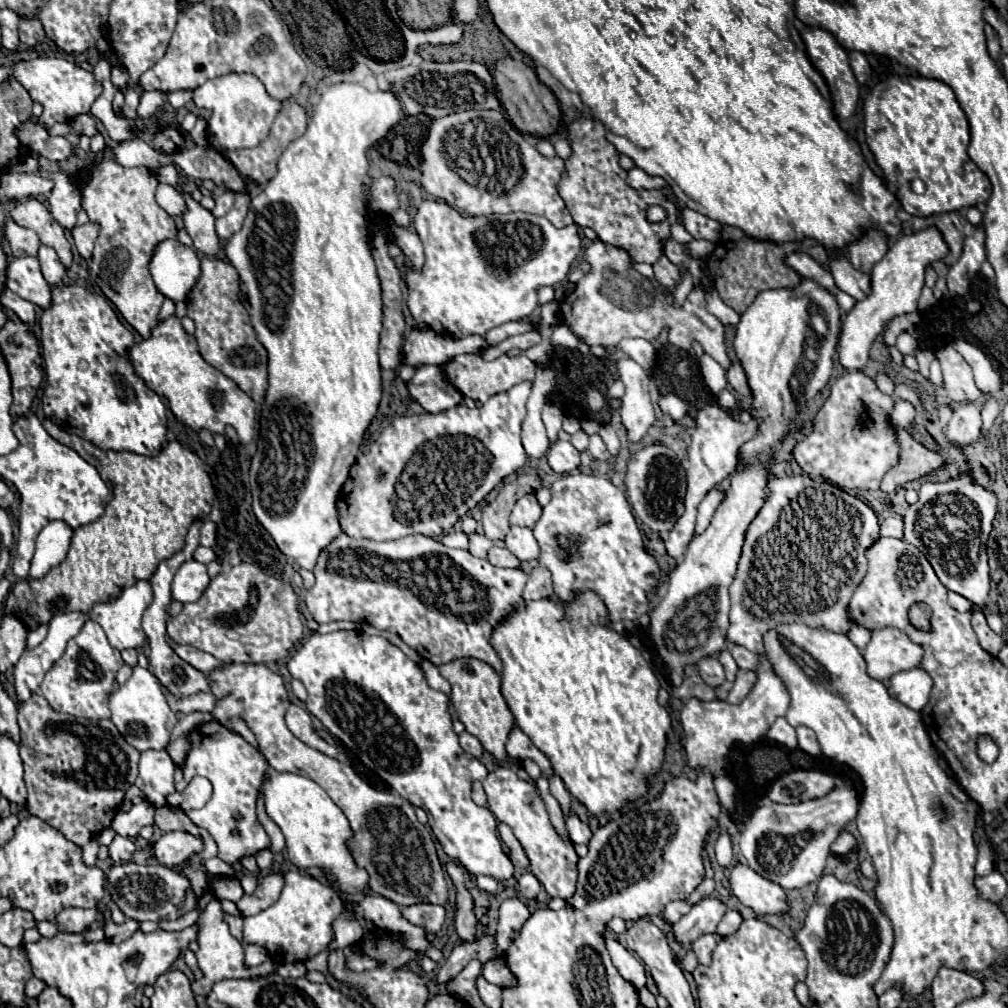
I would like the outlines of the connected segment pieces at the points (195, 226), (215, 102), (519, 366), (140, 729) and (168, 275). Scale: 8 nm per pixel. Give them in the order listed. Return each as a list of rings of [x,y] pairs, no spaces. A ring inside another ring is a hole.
[[[181,192],[181,194],[187,208],[181,218],[187,234],[193,238],[193,246],[207,256],[215,256],[219,250],[219,236],[215,234],[215,226],[213,226],[215,218],[211,216],[209,210],[205,210],[199,202],[195,202],[189,192]]]
[[[227,74],[207,80],[203,86],[193,90],[193,102],[197,108],[211,110],[209,136],[211,144],[219,150],[239,150],[257,146],[261,142],[261,136],[269,134],[271,124],[281,108],[281,102],[273,100],[265,92],[265,86],[251,74]]]
[[[461,354],[461,356],[451,358],[445,364],[447,378],[457,386],[457,390],[463,396],[467,396],[471,400],[477,400],[477,402],[487,402],[497,392],[505,392],[505,390],[509,390],[511,386],[515,386],[519,382],[533,380],[535,378],[535,370],[537,370],[535,362],[531,362],[525,354],[519,354],[519,356],[501,354],[499,358],[495,358],[491,362],[485,362],[483,358],[473,356],[473,354]]]
[[[135,666],[131,678],[109,696],[109,708],[111,708],[111,722],[119,728],[121,736],[137,750],[141,752],[143,750],[161,750],[169,744],[169,734],[173,726],[177,724],[177,716],[167,706],[161,686],[149,670]]]
[[[179,240],[159,242],[153,250],[149,270],[157,290],[173,302],[183,302],[201,274],[197,254]]]

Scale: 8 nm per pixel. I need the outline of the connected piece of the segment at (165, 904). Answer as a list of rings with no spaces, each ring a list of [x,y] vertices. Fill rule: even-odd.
[[[133,862],[113,864],[107,870],[107,892],[127,918],[135,918],[139,922],[177,920],[179,916],[197,906],[193,892],[189,892],[189,880],[179,876],[177,870],[161,864],[147,864],[147,866],[137,866]]]

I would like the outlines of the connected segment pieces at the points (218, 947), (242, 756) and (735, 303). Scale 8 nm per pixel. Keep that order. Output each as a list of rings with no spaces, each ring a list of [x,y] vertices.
[[[213,898],[203,910],[201,916],[197,920],[197,942],[199,942],[199,950],[197,950],[197,962],[199,968],[203,972],[203,978],[191,983],[192,991],[197,996],[207,996],[211,986],[219,980],[225,978],[247,978],[247,968],[243,966],[243,946],[239,940],[235,940],[229,934],[229,926],[225,922],[225,914],[221,908],[221,902],[217,898]]]
[[[203,722],[189,734],[191,748],[183,764],[183,782],[175,784],[181,792],[195,776],[205,776],[213,784],[213,796],[201,810],[187,810],[187,818],[199,828],[205,828],[219,846],[219,858],[227,864],[235,864],[245,856],[253,856],[263,848],[271,846],[267,832],[255,818],[255,794],[263,780],[263,756],[245,738],[239,738],[233,730],[219,722]]]
[[[743,236],[741,240],[737,242],[731,242],[729,244],[729,250],[715,250],[713,256],[709,258],[711,260],[711,268],[715,270],[717,274],[717,280],[715,280],[715,288],[721,296],[721,300],[731,306],[737,314],[743,314],[751,302],[755,300],[755,296],[763,290],[769,290],[769,288],[791,288],[799,282],[799,274],[791,268],[787,268],[783,264],[783,258],[785,254],[789,252],[795,252],[795,250],[803,250],[807,252],[809,256],[813,256],[823,268],[825,268],[825,262],[827,262],[827,250],[815,242],[813,238],[803,238],[803,240],[795,240],[795,242],[771,242],[771,240],[757,240],[757,238],[751,238],[751,236]]]

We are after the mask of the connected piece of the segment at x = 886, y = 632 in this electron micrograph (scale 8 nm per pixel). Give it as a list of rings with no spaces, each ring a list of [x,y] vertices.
[[[881,628],[871,632],[871,640],[863,652],[867,674],[875,680],[887,680],[897,672],[919,666],[923,658],[921,646],[913,644],[897,628]]]

